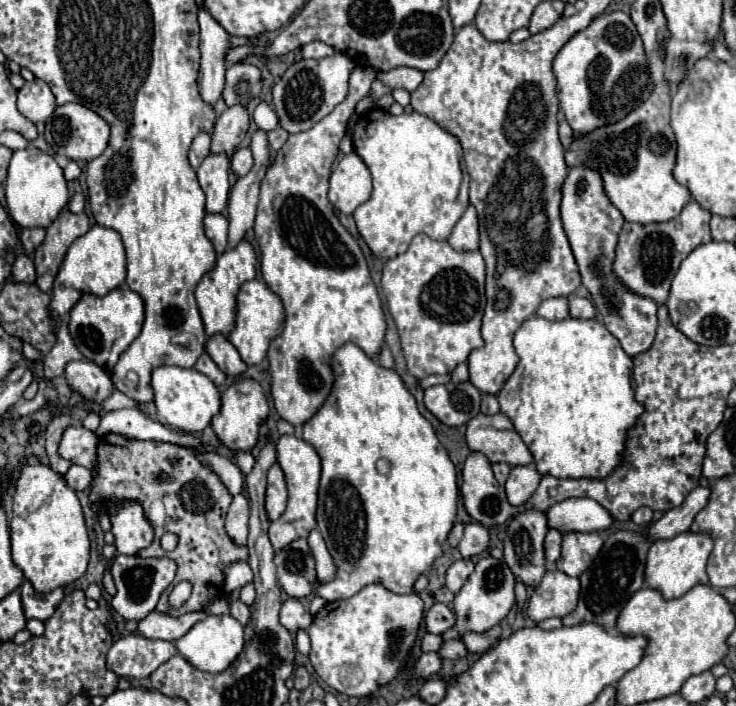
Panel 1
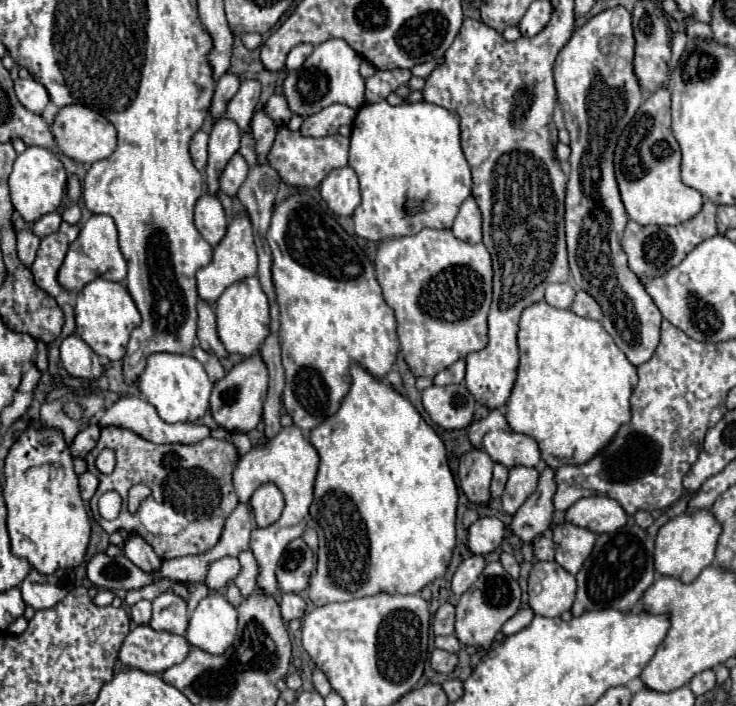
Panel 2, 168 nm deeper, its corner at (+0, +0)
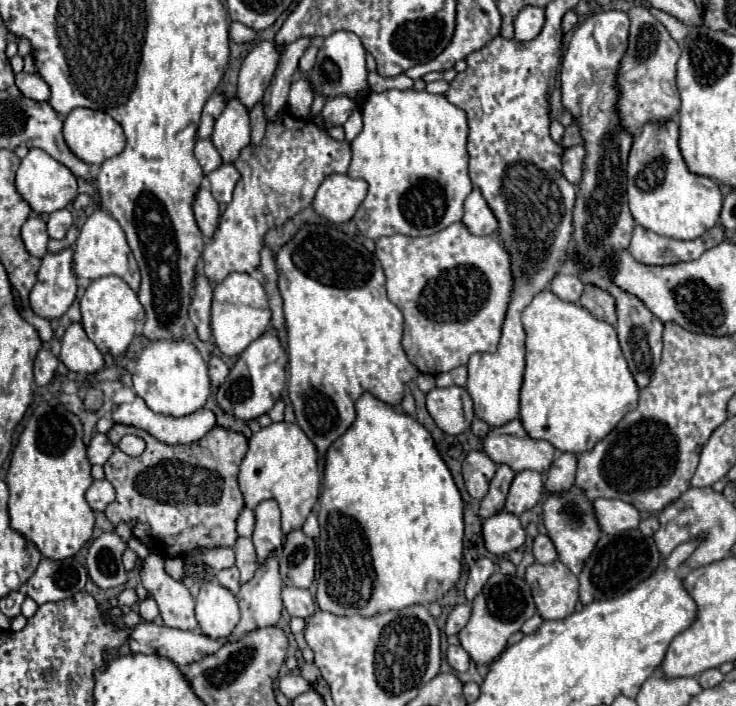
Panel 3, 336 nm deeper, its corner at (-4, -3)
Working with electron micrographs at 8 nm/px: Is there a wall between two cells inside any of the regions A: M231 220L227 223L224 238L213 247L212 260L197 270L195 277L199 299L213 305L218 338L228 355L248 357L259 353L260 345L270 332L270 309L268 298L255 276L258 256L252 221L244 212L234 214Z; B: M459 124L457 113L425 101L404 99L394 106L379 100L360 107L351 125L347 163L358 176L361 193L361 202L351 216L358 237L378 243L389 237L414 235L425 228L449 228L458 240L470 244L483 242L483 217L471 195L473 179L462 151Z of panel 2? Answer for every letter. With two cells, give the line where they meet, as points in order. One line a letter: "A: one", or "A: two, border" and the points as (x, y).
A: two, border (254, 275), (243, 277), (229, 284), (219, 294), (214, 304)
B: two, border (471, 195), (459, 206), (451, 228)

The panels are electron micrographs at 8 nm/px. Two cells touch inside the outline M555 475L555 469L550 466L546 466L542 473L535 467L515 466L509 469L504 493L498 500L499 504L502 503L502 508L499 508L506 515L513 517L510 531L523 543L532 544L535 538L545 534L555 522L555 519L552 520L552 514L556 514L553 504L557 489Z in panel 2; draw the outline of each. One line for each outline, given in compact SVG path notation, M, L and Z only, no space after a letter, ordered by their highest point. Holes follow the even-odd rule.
M515 466L509 469L504 493L498 500L499 504L502 503L502 508L499 506L500 510L513 516L536 490L538 479L539 472L535 467Z
M546 466L539 473L536 490L512 516L510 531L523 543L532 544L555 522L555 519L552 520L552 514L556 514L553 504L557 489L555 475L555 469Z

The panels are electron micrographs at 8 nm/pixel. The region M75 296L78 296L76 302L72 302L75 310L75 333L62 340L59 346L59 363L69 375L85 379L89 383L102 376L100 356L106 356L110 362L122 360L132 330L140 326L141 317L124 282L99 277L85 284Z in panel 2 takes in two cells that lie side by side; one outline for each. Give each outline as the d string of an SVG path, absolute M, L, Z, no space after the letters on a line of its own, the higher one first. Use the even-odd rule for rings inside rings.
M99 277L85 284L75 296L78 296L76 302L72 302L75 310L75 333L80 335L98 357L106 356L110 362L121 361L126 354L132 330L141 324L140 312L125 283Z
M76 333L69 334L62 340L59 363L69 375L85 379L88 383L101 378L103 373L100 357Z

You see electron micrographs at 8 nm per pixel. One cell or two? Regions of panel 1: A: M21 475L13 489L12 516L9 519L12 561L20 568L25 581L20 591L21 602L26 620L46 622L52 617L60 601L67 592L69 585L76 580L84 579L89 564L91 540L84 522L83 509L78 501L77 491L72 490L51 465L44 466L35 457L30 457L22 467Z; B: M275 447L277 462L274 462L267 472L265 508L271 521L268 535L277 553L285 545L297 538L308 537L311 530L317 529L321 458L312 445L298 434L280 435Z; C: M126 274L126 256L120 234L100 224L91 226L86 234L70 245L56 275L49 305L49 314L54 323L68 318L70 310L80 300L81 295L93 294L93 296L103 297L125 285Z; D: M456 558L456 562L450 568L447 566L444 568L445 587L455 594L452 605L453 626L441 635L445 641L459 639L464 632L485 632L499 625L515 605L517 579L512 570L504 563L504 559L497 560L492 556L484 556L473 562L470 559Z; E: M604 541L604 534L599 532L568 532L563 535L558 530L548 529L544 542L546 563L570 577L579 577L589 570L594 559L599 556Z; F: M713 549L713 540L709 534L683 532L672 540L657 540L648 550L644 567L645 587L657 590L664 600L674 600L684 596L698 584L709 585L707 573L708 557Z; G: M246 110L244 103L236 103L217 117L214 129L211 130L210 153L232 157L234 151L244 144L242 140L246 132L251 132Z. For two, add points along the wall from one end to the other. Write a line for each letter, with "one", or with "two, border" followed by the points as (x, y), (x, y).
A: two, border (25, 581), (40, 593), (46, 593), (56, 587), (63, 587), (66, 590)
B: two, border (277, 461), (285, 478), (287, 497), (284, 510), (276, 519), (271, 521)
C: one
D: two, border (475, 562), (471, 573), (455, 595)
E: two, border (563, 535), (560, 544), (560, 555), (553, 566)
F: one
G: one

